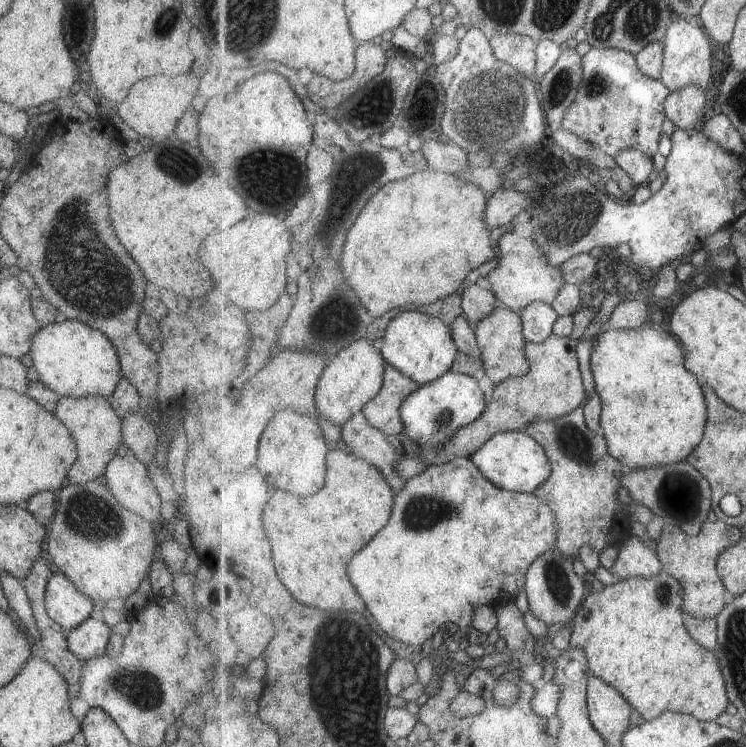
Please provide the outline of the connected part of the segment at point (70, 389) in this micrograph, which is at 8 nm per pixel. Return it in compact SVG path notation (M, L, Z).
M78 320L53 321L40 327L33 335L28 353L38 380L58 397L109 398L121 378L118 356L111 342L101 332Z

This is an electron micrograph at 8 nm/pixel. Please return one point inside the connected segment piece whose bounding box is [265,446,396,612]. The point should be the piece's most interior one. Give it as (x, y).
(316, 537)

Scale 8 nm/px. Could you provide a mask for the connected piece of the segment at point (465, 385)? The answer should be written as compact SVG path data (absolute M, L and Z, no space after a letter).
M451 370L433 382L421 385L404 402L400 411L406 426L405 432L411 441L419 447L440 447L446 445L459 429L475 422L487 405L478 378Z

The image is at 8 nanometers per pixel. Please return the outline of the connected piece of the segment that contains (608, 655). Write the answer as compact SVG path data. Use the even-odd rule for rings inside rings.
M662 570L652 577L623 579L604 586L599 593L591 593L573 618L569 646L585 649L591 674L617 687L645 721L652 721L664 712L687 713L701 721L713 721L729 706L726 678L717 656L695 642L686 627L684 596L679 579Z

